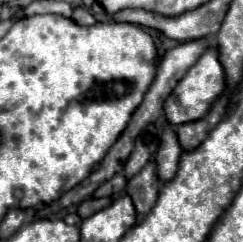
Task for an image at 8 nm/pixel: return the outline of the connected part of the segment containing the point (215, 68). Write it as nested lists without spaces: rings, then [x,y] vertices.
[[[208,47],[198,61],[186,71],[186,75],[178,81],[178,85],[174,87],[174,91],[170,93],[170,97],[164,101],[164,113],[170,125],[180,125],[184,121],[196,121],[196,117],[204,117],[204,109],[208,109],[208,105],[212,105],[212,101],[216,101],[216,97],[220,95],[220,89],[224,89],[224,67],[218,59],[218,49],[216,47]]]

